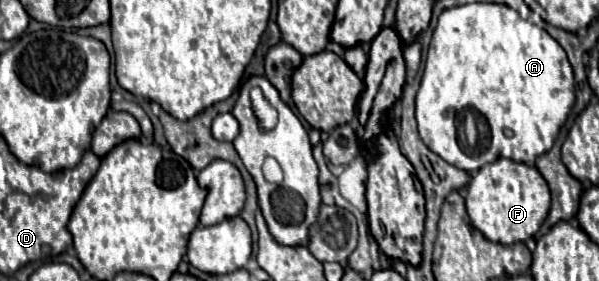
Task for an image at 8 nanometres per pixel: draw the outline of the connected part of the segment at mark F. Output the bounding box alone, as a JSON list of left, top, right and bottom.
[467,159,549,245]

